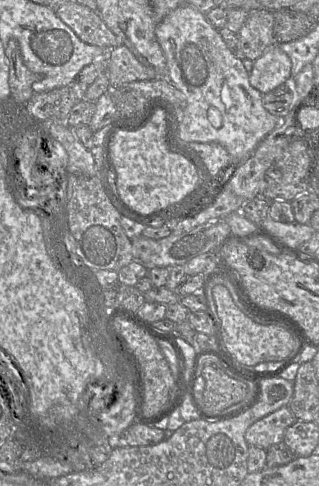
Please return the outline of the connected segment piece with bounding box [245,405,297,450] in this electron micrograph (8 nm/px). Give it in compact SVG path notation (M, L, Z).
M283 406L250 425L245 433L246 442L249 446L267 450L284 440L285 431L296 420L289 406Z

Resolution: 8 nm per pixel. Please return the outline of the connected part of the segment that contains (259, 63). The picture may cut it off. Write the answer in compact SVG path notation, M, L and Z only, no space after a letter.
M278 44L270 45L254 61L249 82L261 94L266 94L289 80L291 68L290 57Z

